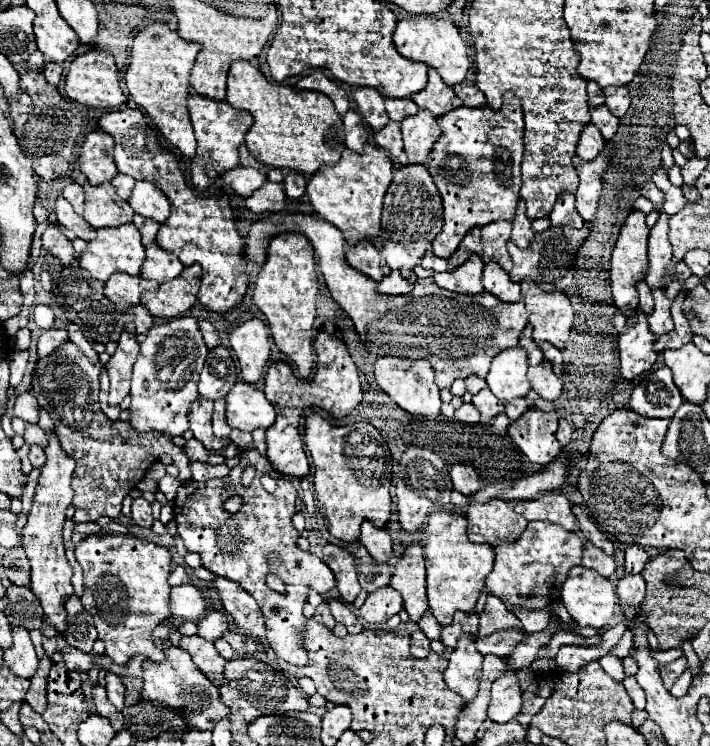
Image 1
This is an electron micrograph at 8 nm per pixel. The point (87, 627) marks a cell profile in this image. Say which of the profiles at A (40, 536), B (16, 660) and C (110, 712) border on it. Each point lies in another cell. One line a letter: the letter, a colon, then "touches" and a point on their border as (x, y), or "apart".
A: touches (66, 612)
B: apart
C: apart

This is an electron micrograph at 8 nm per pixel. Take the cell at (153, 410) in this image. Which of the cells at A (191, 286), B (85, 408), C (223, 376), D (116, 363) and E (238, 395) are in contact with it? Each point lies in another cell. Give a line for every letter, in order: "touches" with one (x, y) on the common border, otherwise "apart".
A: touches (172, 317)
B: touches (149, 430)
C: touches (200, 373)
D: touches (133, 366)
E: apart

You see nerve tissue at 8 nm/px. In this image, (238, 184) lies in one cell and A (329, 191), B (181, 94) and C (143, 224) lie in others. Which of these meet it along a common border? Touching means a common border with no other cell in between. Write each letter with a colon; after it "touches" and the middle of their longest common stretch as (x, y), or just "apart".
A: apart
B: apart
C: apart

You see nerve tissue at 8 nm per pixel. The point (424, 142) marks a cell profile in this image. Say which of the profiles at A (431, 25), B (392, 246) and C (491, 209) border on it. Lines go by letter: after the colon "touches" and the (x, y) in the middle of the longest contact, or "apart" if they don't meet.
A: apart
B: touches (418, 163)
C: touches (435, 140)

